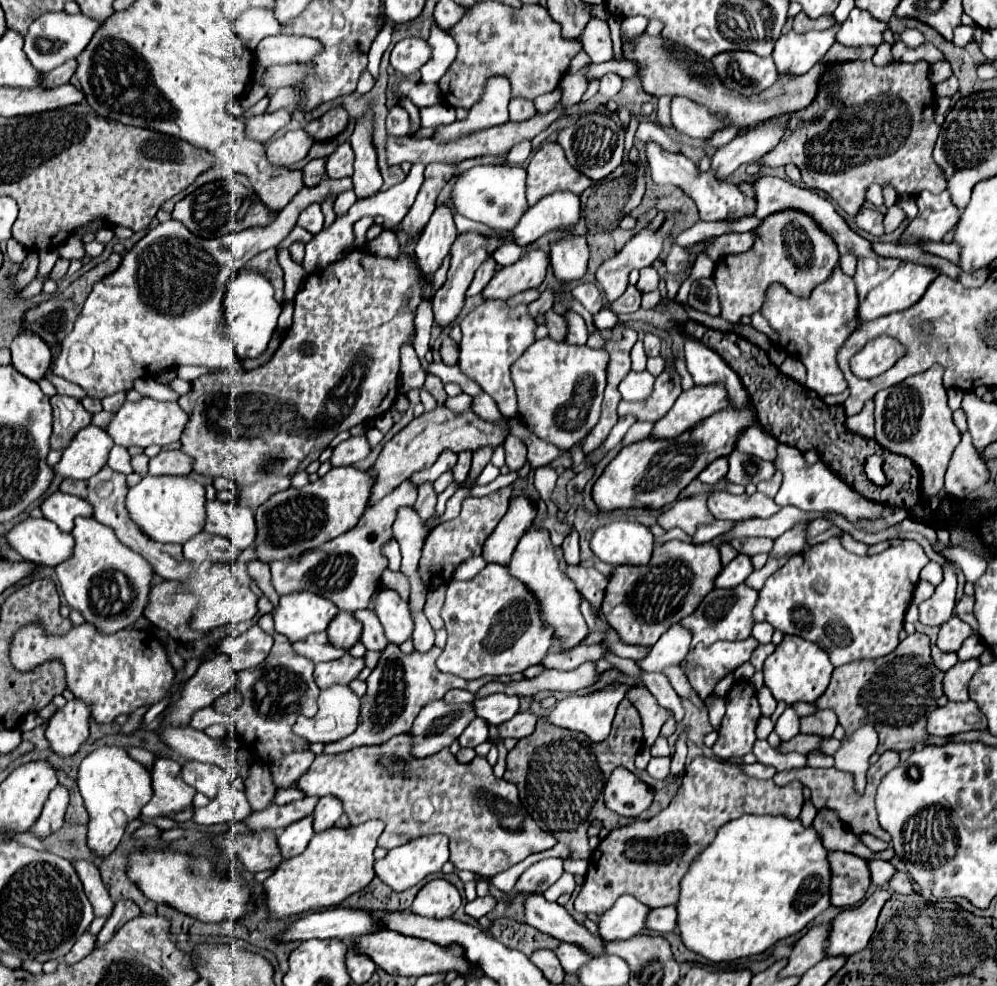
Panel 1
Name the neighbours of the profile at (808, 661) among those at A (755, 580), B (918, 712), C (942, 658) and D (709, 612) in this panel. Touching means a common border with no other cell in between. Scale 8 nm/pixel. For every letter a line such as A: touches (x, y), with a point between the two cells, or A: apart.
A: apart
B: touches (826, 688)
C: apart
D: apart

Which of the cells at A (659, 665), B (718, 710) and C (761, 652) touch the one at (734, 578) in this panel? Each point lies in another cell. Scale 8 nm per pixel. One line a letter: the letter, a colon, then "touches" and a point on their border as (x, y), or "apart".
A: apart
B: apart
C: apart

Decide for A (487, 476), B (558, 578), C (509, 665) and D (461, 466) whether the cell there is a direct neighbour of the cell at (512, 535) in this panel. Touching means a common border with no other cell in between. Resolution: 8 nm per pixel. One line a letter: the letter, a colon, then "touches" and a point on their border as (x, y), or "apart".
A: apart
B: touches (518, 542)
C: touches (498, 563)
D: apart

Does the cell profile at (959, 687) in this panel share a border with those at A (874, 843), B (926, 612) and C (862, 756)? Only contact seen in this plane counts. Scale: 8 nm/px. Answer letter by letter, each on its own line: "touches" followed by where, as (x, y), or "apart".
A: apart
B: apart
C: apart

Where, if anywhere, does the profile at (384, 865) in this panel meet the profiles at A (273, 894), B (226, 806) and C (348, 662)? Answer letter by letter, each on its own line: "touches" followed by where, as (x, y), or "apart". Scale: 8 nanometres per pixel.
A: touches (373, 868)
B: apart
C: apart

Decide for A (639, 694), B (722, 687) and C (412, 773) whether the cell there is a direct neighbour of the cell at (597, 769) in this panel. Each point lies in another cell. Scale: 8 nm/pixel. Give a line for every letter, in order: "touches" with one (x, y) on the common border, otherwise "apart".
A: touches (639, 716)
B: apart
C: touches (527, 811)

